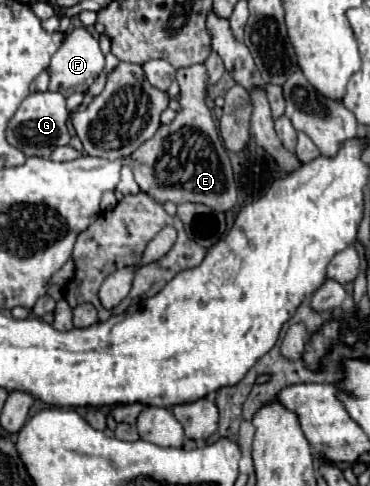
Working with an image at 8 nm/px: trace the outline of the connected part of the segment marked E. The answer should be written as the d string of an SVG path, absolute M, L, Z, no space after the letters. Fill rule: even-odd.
M203 62L191 64L187 68L179 68L175 78L181 86L181 112L169 126L161 126L153 138L143 142L131 154L129 166L139 188L161 204L167 200L175 204L195 202L207 204L219 212L227 212L237 202L237 186L233 180L231 162L211 118L211 110L205 104L209 90L207 68Z

